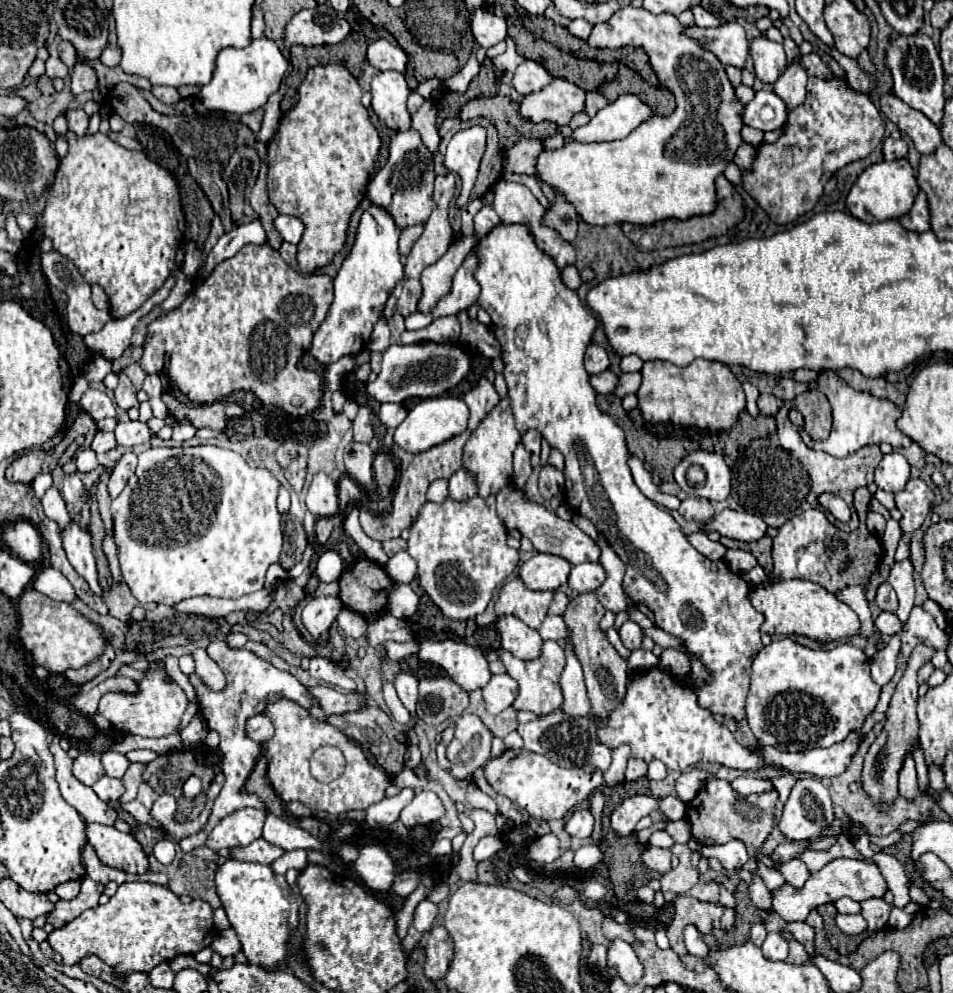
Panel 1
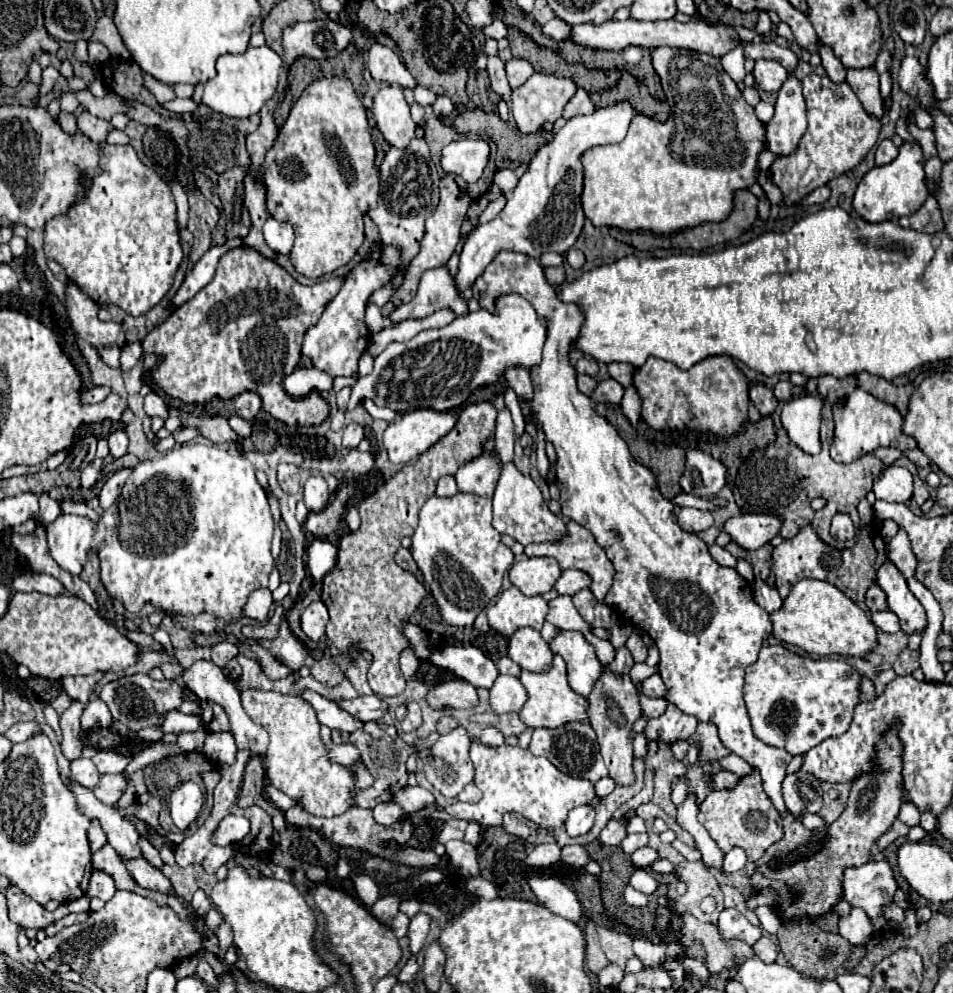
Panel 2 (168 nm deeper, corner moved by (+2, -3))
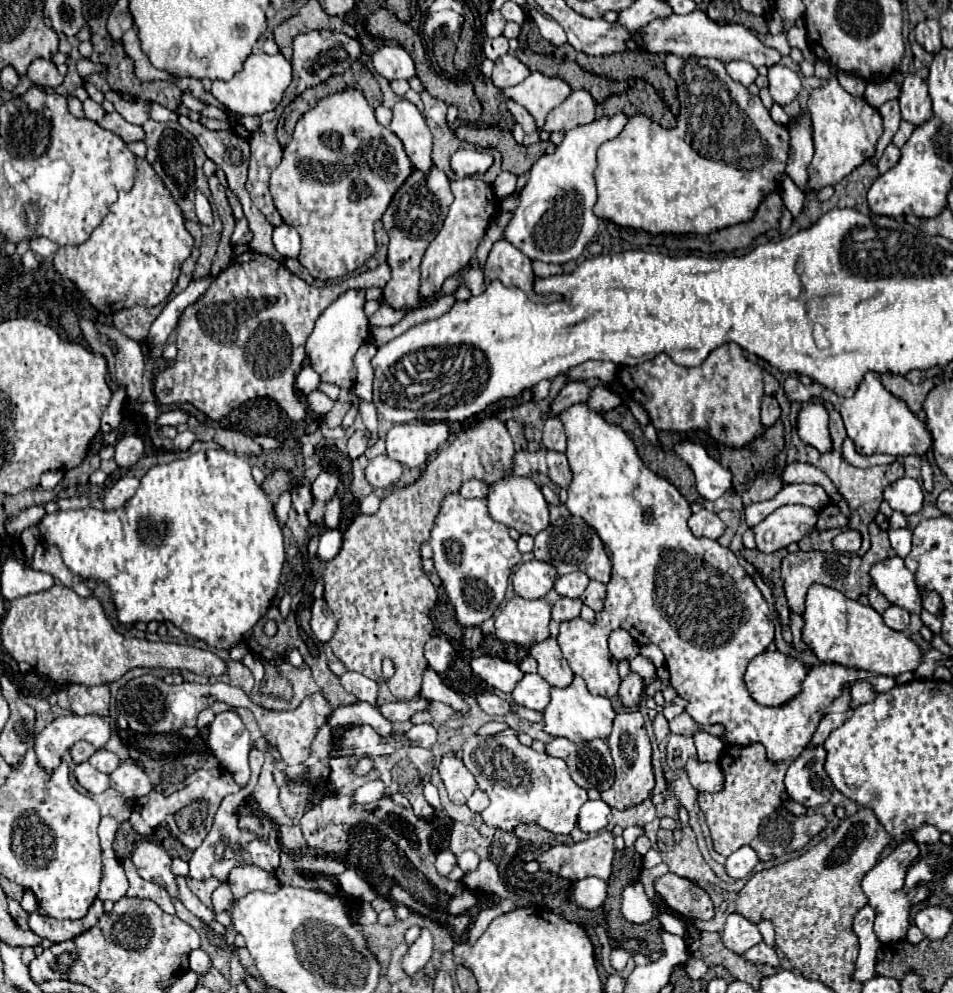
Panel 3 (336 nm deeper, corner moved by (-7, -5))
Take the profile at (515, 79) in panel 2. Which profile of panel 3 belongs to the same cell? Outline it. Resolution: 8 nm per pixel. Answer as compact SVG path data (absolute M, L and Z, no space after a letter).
M505 54L501 58L495 60L495 68L493 68L493 84L499 90L505 90L509 86L519 84L521 80L525 80L531 74L531 70L513 54Z

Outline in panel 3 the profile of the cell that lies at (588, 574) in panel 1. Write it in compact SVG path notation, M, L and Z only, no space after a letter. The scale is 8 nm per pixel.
M571 572L555 580L555 590L567 598L579 598L587 588L587 584L589 584L589 578L585 576L585 572Z

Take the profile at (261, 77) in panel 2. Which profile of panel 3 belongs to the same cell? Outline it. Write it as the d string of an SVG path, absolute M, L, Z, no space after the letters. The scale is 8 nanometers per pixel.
M265 52L251 54L243 70L237 72L229 82L215 80L211 94L231 112L237 112L241 116L263 116L269 110L275 110L283 98L283 92L291 84L291 62L285 60L283 54L269 56Z

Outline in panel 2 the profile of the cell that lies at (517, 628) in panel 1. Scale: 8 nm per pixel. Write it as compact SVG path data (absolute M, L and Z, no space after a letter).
M520 628L508 640L508 656L528 672L548 672L554 658L548 642L532 628Z

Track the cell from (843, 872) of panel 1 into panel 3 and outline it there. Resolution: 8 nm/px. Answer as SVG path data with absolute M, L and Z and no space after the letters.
M907 840L905 844L899 844L887 858L879 860L863 878L861 888L869 900L869 906L873 910L877 910L881 916L875 916L875 936L879 938L879 942L889 944L889 942L897 942L903 940L909 928L909 908L919 902L925 900L929 896L927 886L915 886L913 890L903 890L905 888L905 872L907 866L911 866L917 860L919 848L913 840Z

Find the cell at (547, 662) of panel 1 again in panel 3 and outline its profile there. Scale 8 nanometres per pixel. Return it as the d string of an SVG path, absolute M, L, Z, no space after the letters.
M575 676L567 688L551 688L551 702L543 710L543 730L549 736L563 736L571 742L589 742L593 738L607 738L615 710L609 698L589 694L585 682Z

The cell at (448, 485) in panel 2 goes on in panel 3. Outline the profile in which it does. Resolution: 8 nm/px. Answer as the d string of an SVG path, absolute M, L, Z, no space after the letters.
M467 480L467 482L461 486L459 494L461 494L463 498L481 498L481 496L487 496L487 484L481 482L481 480Z

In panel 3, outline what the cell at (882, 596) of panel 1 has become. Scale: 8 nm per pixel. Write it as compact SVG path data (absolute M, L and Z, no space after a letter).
M873 586L871 590L869 590L869 604L879 612L879 614L883 614L891 604L889 604L889 600Z

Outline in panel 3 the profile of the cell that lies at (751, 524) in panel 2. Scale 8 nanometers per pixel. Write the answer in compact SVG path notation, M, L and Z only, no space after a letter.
M781 506L765 520L753 526L757 550L771 554L787 548L791 542L799 542L815 528L817 512L809 506Z

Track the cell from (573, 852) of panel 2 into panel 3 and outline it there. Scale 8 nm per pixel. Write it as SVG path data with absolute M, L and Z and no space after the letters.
M605 830L593 838L577 844L557 844L549 852L543 852L537 862L541 870L555 872L569 880L581 880L597 876L607 880L611 874L611 862L615 854L615 836Z

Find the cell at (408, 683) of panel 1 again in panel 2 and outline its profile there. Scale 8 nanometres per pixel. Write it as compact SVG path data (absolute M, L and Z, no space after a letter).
M410 702L408 704L408 716L402 720L400 728L402 732L412 732L412 730L418 730L422 724L422 714L420 714L420 706L416 702Z

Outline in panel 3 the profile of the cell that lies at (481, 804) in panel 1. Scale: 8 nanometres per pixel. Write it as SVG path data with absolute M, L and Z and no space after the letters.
M479 788L473 792L473 796L467 800L467 806L473 810L473 812L481 812L483 808L487 808L487 804L489 804L489 798L487 798L487 794L485 792L481 792Z

